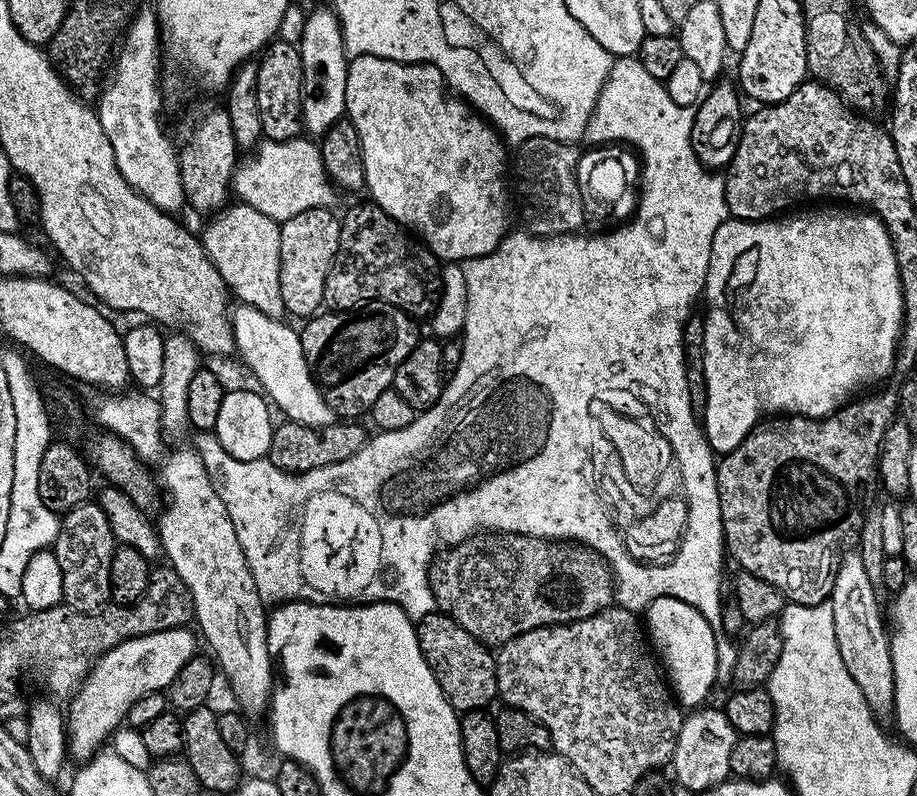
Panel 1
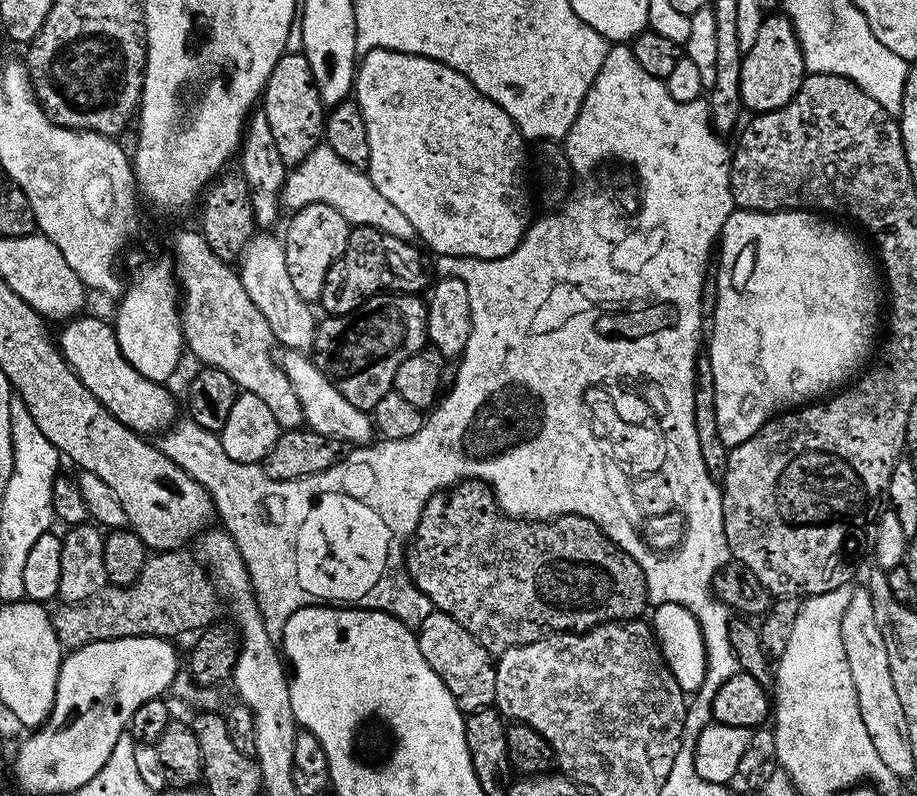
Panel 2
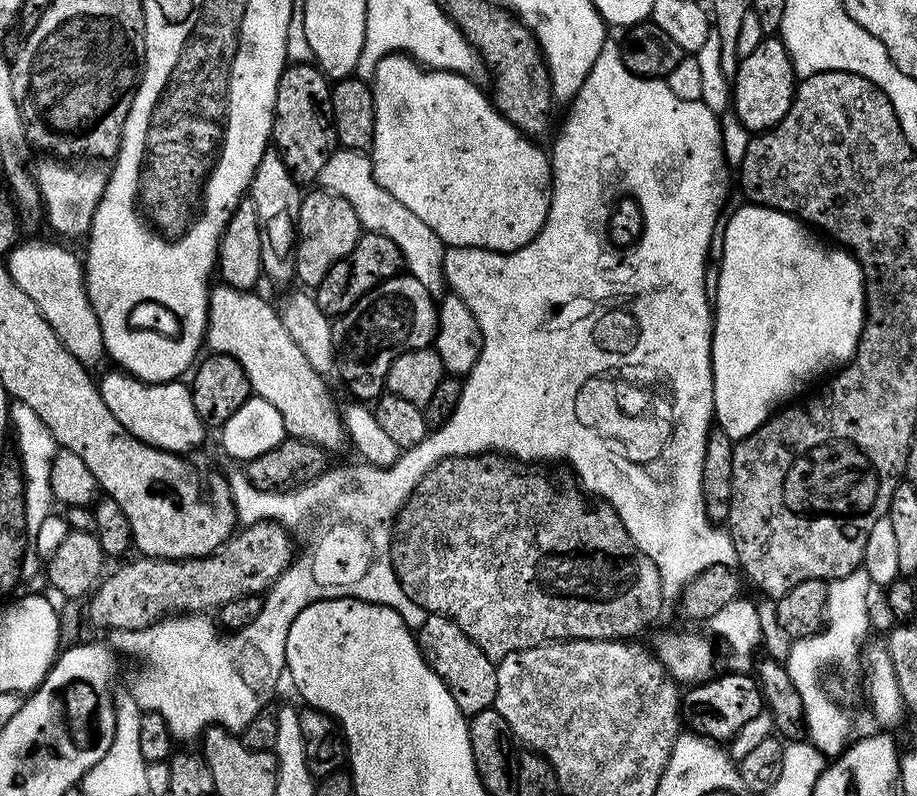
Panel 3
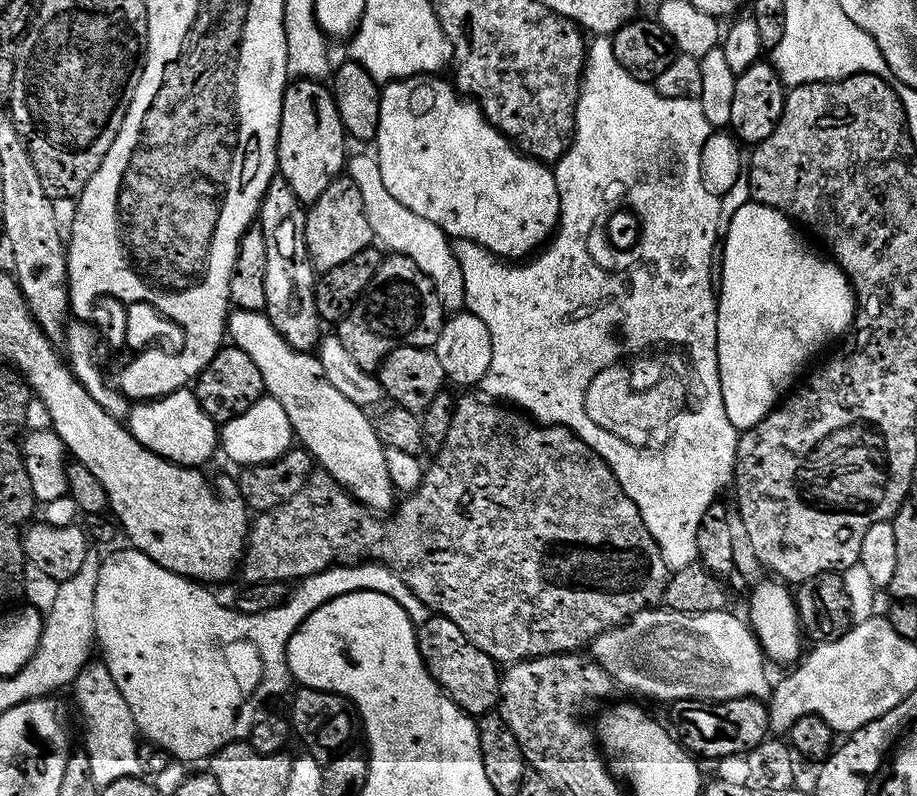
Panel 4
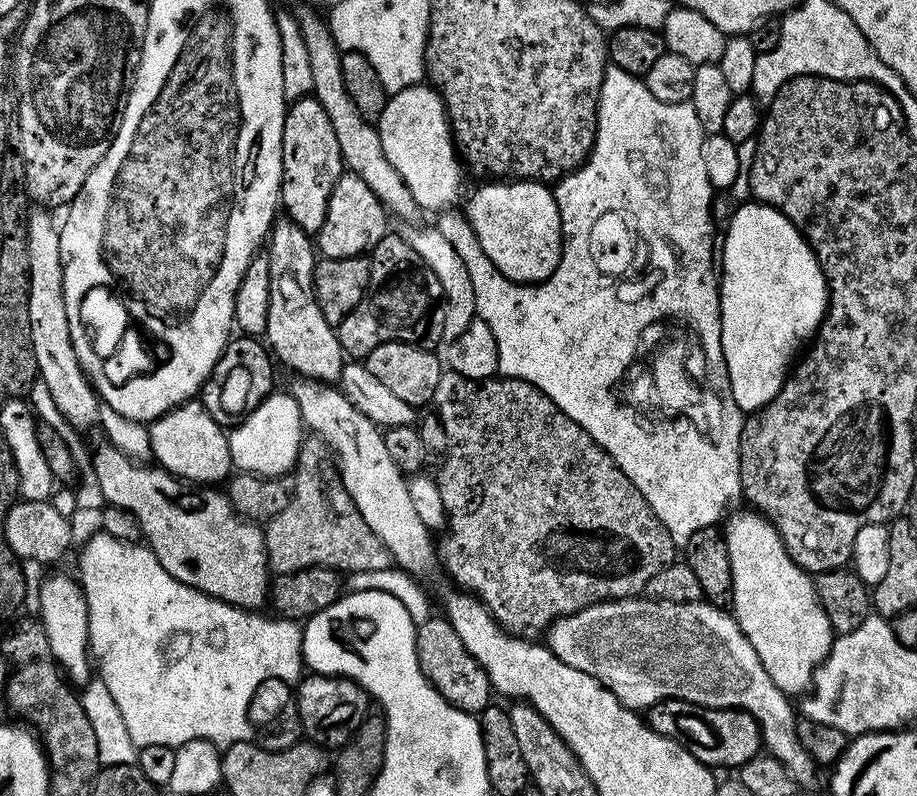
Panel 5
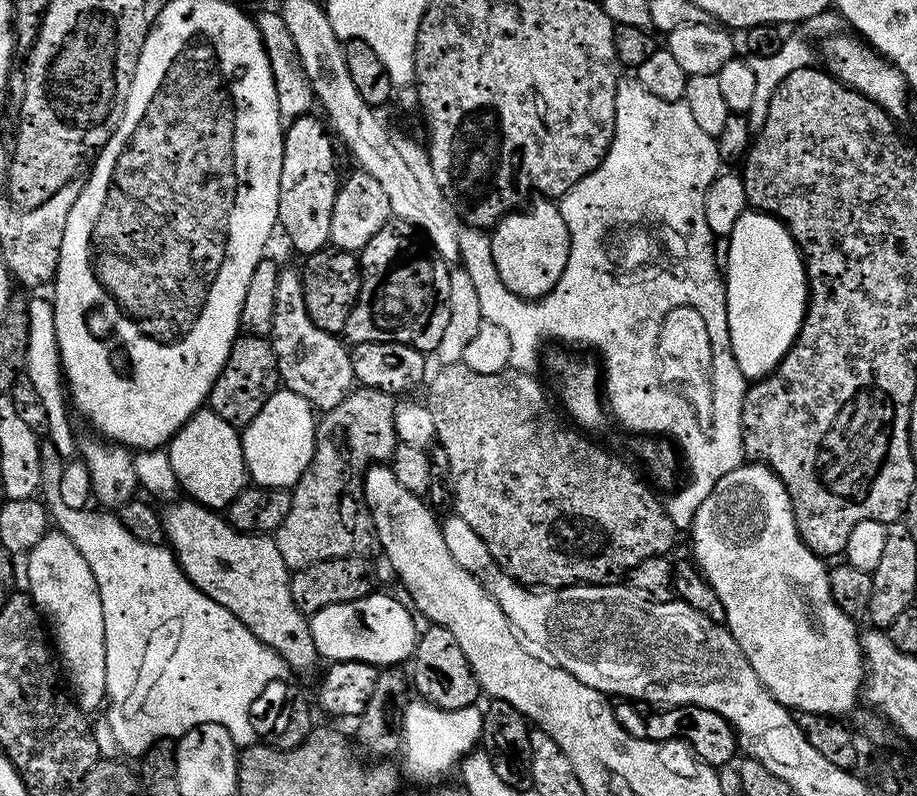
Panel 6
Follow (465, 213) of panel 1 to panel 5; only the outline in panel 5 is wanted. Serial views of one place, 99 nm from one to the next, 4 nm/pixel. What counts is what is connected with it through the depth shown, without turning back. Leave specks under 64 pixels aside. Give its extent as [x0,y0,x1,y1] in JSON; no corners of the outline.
[378,82,562,284]

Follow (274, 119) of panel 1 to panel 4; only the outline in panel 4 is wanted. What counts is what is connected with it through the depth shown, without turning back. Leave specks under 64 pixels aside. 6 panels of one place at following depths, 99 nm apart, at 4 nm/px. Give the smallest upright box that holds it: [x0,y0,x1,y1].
[276,79,346,206]

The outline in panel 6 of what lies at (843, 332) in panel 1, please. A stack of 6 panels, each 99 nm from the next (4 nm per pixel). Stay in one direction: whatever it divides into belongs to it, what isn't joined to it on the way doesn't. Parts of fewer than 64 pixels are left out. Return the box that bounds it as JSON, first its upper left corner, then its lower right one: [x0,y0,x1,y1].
[726,210,808,382]

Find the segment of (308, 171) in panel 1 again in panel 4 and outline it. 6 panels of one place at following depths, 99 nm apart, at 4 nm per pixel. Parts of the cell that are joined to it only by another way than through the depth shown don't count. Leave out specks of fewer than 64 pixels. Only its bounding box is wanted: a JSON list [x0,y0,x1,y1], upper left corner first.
[346,152,466,314]

